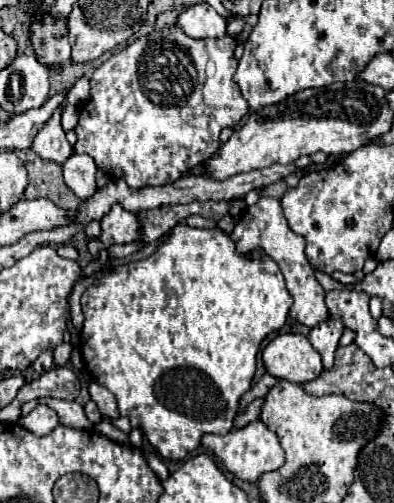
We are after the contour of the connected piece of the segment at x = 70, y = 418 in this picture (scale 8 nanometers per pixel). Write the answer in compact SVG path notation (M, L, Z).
M51 397L41 398L41 400L31 400L31 402L23 404L23 408L21 408L23 416L27 416L37 404L51 406L57 412L60 424L64 426L75 428L75 430L91 430L93 428L93 424L85 416L83 406L77 404L76 401L59 400Z

